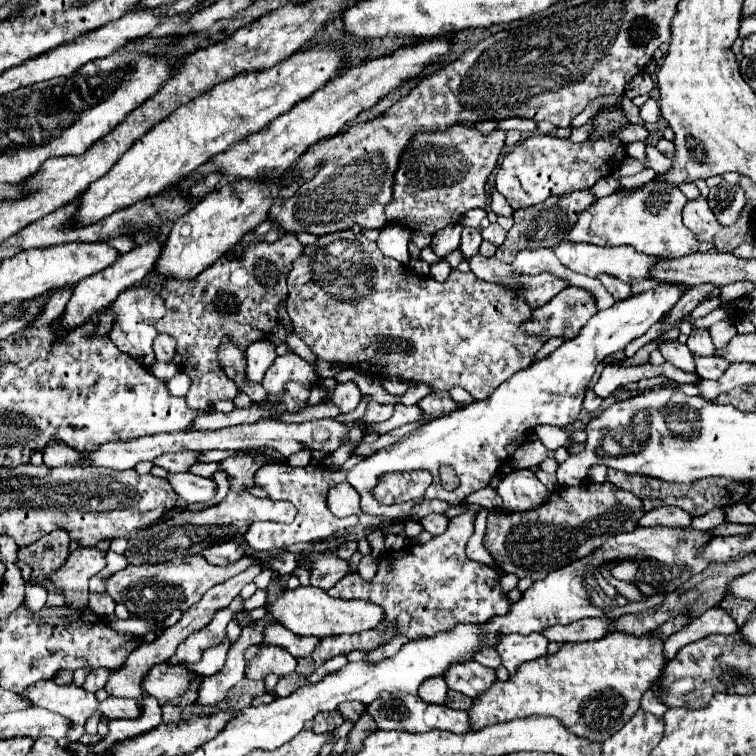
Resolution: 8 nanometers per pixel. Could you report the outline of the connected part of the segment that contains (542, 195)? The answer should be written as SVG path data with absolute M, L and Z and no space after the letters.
M537 134L521 144L513 146L511 152L505 154L503 166L495 176L497 190L507 198L507 202L519 210L547 200L551 194L569 194L575 190L591 188L599 178L611 174L611 170L627 156L625 146L621 142L611 148L609 140L585 140L581 144L573 144L571 140L563 140L557 136Z

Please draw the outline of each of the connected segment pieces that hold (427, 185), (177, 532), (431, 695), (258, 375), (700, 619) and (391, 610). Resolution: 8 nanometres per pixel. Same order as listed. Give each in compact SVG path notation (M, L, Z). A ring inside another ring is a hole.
M461 124L447 128L445 132L417 134L401 154L399 168L393 176L393 200L385 206L387 222L435 234L449 224L457 224L465 212L485 208L485 182L493 172L503 146L503 130L481 134L477 128Z
M229 492L227 498L217 506L211 506L205 510L177 512L171 518L145 528L145 532L133 532L133 536L129 536L125 558L129 560L129 564L161 564L177 556L199 554L201 550L213 544L221 544L229 540L239 542L239 536L247 532L249 524L259 520L289 524L293 522L295 514L297 514L297 508L293 508L293 504L289 502L271 500L271 498L261 500L249 492Z
M433 676L433 680L425 680L425 684L421 684L419 696L431 704L445 704L447 690L449 688L447 688L443 676Z
M257 340L257 344L249 344L247 348L247 376L249 380L261 382L265 370L275 360L275 344L269 340Z
M719 606L709 608L701 616L697 616L691 624L687 624L682 630L675 632L665 640L665 662L673 660L673 656L679 652L681 646L709 636L709 634L733 634L737 632L735 620L721 610Z
M469 510L449 520L449 528L429 540L427 544L411 544L399 552L385 552L379 558L377 574L371 580L363 580L359 574L349 574L327 590L333 598L363 598L385 610L385 624L377 632L363 632L353 636L329 636L321 638L321 648L313 656L297 660L297 674L309 676L321 664L339 654L349 654L353 650L369 652L381 648L385 640L381 638L383 630L391 624L397 624L393 636L405 636L407 640L433 638L439 632L447 632L457 624L487 624L493 616L503 616L509 612L511 602L501 590L499 580L505 574L501 568L479 564L469 560L465 554L467 540L473 536L477 512Z

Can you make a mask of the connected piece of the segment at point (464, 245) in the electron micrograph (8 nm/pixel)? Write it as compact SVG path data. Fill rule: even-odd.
M463 226L463 232L461 232L461 244L459 244L459 250L463 252L465 258L471 258L473 254L479 252L479 244L481 244L481 234L475 230L475 228L469 228L469 226Z

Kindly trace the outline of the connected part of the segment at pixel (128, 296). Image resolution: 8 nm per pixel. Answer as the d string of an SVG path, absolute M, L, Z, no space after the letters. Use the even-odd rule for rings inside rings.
M133 286L129 290L123 290L119 294L119 298L111 304L111 308L117 314L117 322L115 322L115 326L113 326L111 334L109 334L113 344L121 352L127 352L135 360L139 360L143 366L151 366L155 362L155 354L151 350L153 340L157 336L155 322L159 318L163 318L163 314L165 314L165 304L163 304L161 296L149 286Z

